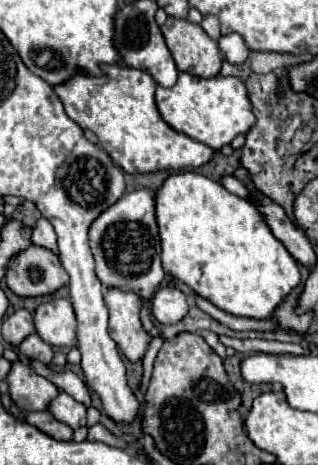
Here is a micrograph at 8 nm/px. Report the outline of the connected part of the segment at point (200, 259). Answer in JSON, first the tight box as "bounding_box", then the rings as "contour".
{"bounding_box":[156,172,300,320],"contour":[[[194,172],[170,176],[158,190],[156,220],[162,240],[162,268],[228,314],[266,320],[300,284],[298,262],[290,256],[284,244],[274,238],[258,208],[248,200],[230,194],[222,184],[206,176]]]}

